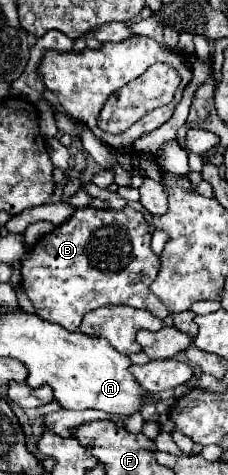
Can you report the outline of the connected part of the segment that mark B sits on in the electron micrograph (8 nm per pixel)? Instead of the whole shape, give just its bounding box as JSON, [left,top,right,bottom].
[21,205,169,331]

